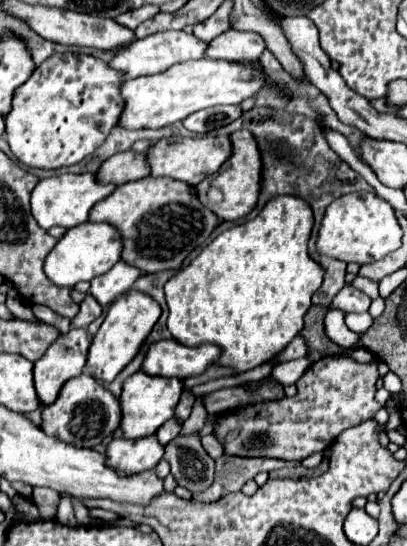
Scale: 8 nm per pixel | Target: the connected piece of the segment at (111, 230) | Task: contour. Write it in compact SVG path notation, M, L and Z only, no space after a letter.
M92 223L76 225L76 229L68 229L66 235L58 241L58 245L48 253L44 263L46 277L60 287L74 287L78 281L92 281L98 275L110 271L122 257L122 235L110 223Z

